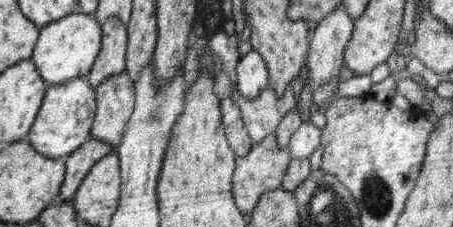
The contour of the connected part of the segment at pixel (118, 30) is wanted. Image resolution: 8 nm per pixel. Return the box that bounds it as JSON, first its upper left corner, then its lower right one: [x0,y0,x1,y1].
[85,17,127,88]

